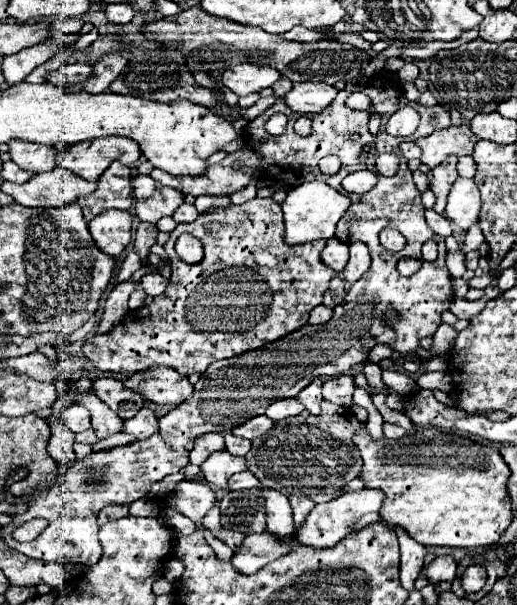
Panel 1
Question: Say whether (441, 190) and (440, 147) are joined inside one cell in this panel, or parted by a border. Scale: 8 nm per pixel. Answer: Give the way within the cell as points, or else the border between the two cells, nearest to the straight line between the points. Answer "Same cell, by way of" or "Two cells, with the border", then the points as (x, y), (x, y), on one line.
Two cells, with the border (431, 170), (434, 170), (438, 165), (440, 165), (440, 163), (443, 163), (447, 158), (449, 158), (449, 156), (458, 156), (459, 158)

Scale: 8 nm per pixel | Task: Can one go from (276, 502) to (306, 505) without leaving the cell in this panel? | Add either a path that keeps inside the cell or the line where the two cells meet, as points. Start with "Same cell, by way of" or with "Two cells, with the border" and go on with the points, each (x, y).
Two cells, with the border (289, 497), (293, 509), (294, 525), (295, 528), (297, 528)

